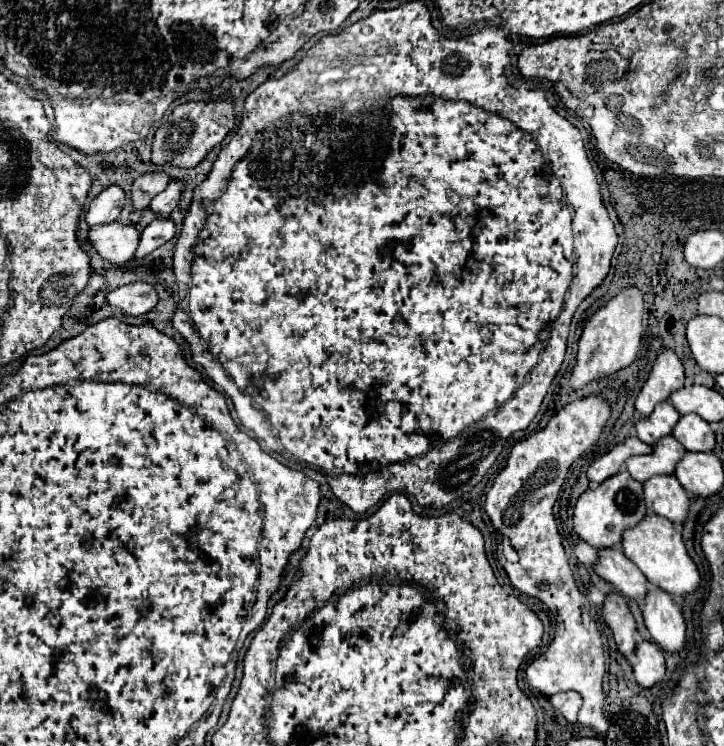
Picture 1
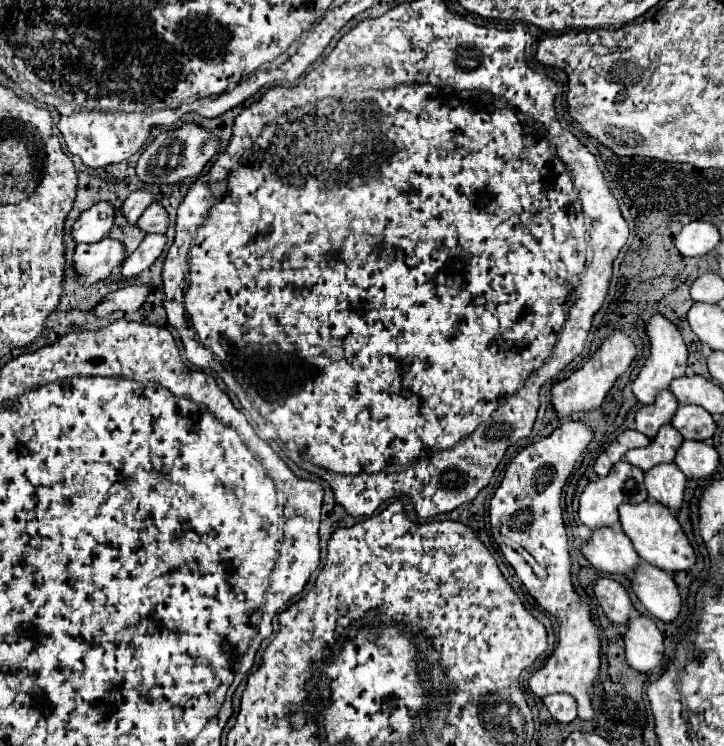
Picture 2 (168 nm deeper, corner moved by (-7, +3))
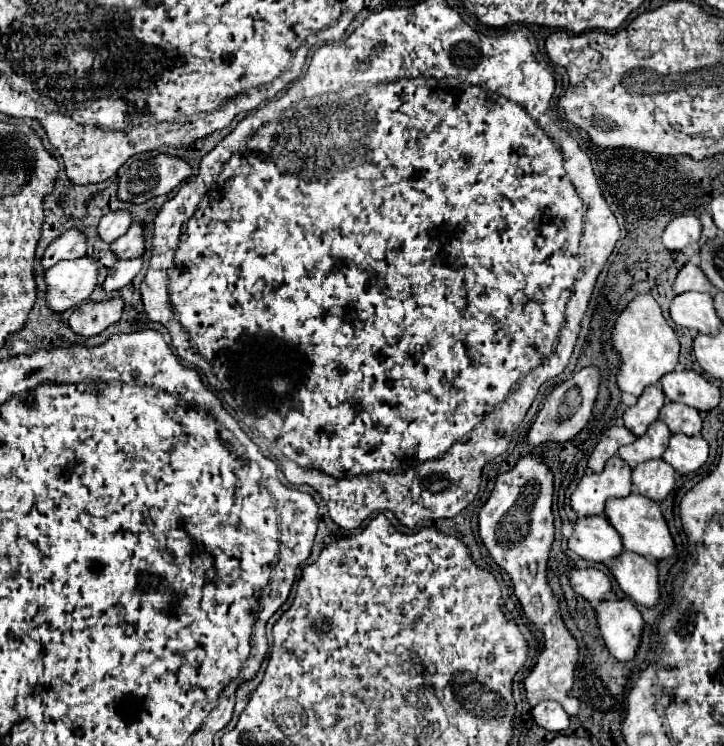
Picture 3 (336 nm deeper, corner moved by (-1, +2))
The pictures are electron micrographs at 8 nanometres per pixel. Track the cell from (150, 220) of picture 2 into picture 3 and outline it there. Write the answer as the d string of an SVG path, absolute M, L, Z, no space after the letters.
M131 223L127 233L119 237L117 241L111 243L111 249L119 259L129 259L129 257L139 257L145 253L145 235L143 235L143 225L141 223Z

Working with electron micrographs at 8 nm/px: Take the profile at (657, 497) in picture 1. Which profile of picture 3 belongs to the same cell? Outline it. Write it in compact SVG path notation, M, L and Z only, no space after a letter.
M653 459L633 469L633 485L643 495L661 503L675 487L675 471L663 459Z

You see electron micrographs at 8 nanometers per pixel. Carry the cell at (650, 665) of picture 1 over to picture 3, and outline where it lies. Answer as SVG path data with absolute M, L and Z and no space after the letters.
M603 601L597 621L609 653L623 663L635 659L645 627L639 609L631 601Z

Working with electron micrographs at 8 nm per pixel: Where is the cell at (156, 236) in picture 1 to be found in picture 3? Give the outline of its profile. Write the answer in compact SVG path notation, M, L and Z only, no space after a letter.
M133 257L133 259L119 259L115 263L115 267L111 269L111 273L107 275L107 279L103 281L103 289L105 291L115 291L125 287L139 271L143 265L143 257Z

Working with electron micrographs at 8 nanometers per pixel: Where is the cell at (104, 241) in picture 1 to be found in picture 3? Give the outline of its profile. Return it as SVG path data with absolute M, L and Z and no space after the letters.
M83 255L71 261L59 261L45 271L47 301L53 311L67 311L83 303L97 285L99 265L95 257Z

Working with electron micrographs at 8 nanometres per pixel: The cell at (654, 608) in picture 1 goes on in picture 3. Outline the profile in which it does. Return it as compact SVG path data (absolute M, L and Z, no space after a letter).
M623 551L611 565L611 573L617 579L623 593L643 607L655 607L661 599L657 565L649 559Z

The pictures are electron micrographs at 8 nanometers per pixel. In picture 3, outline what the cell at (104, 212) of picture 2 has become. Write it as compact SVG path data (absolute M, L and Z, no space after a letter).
M67 229L59 235L43 255L43 267L49 269L61 259L77 259L87 253L87 235L81 229Z

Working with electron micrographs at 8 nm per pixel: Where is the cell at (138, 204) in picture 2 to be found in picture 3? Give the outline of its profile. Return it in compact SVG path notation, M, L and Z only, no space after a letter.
M127 209L107 213L99 223L99 237L107 243L113 243L129 229L129 225L131 225L131 213Z

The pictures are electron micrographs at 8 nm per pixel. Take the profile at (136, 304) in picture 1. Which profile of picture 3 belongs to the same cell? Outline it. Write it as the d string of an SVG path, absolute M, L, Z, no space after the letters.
M107 299L107 301L85 301L81 303L69 317L69 327L75 333L81 335L99 335L103 329L107 329L111 323L121 319L123 311L123 299Z

